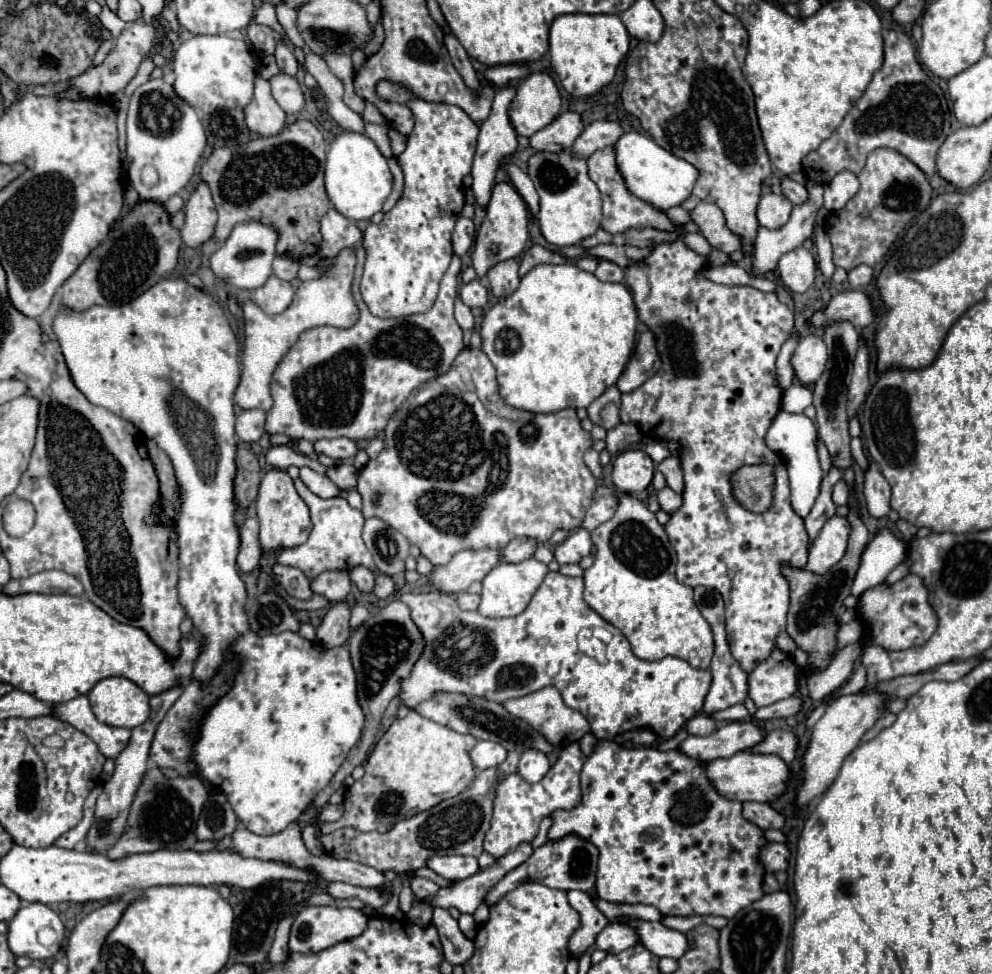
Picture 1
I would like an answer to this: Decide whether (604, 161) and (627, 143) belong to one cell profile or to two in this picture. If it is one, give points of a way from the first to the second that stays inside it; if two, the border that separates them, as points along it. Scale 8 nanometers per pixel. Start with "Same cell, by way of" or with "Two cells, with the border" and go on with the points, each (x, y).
Two cells, with the border (614, 147), (618, 172), (624, 179), (628, 192), (636, 196), (636, 198), (644, 200), (650, 206), (664, 211)

